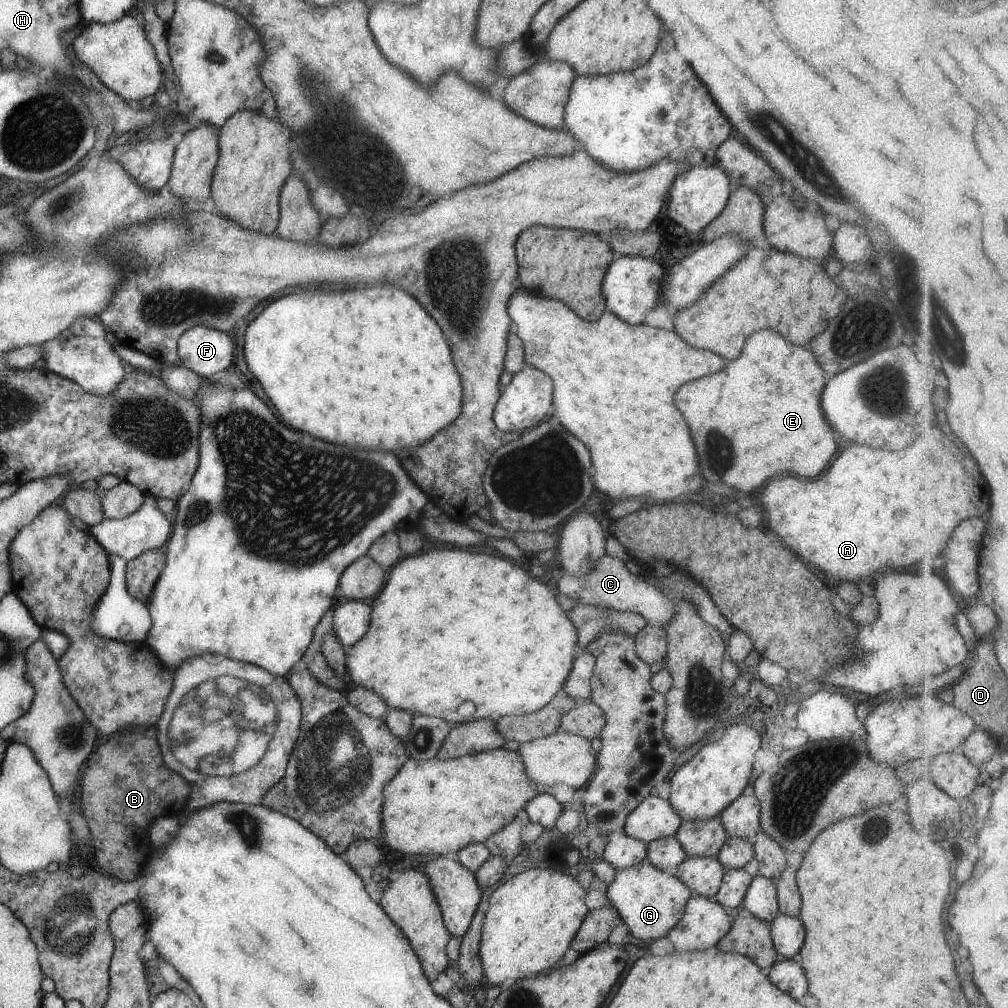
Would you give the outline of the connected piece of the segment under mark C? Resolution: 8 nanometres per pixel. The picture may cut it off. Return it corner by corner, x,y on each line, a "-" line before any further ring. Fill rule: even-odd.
605,554
597,560
595,568
584,577
578,579
565,572
557,582
557,588
559,593
576,603
637,613
650,624
666,625
674,615
675,601
645,582
642,577
629,573
622,560

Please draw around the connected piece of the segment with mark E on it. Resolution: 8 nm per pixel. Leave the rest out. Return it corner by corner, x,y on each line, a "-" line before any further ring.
757,330
747,338
737,360
705,376
703,380
701,378
685,382
681,390
677,388
673,404
689,426
697,452
697,466
707,482
721,482
736,491
749,494
767,478
781,474
784,476
787,472
793,476
812,479
829,464
837,447
836,436
819,412
819,396
827,374
810,350
791,346
771,330

